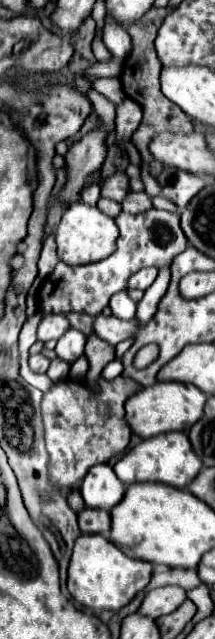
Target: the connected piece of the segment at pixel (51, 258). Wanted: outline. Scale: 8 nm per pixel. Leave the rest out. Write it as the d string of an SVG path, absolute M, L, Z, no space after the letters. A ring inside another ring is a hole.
M50 234L44 240L44 248L40 254L40 262L38 262L38 276L46 278L48 274L52 274L52 268L60 262L58 254L56 254L56 242L54 242L54 234Z

